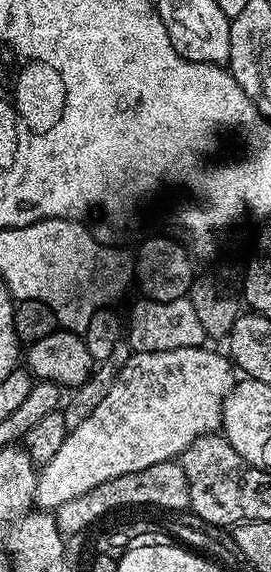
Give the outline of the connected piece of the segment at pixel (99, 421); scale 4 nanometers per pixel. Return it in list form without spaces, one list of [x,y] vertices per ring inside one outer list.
[[[203,345],[188,349],[168,349],[156,353],[133,352],[127,364],[120,369],[120,373],[116,377],[116,385],[112,385],[112,389],[108,389],[108,397],[104,397],[104,401],[100,401],[100,405],[96,405],[92,417],[87,417],[84,421],[80,421],[80,425],[69,428],[64,437],[64,445],[60,445],[60,450],[52,456],[52,461],[41,464],[34,497],[35,504],[42,509],[57,509],[60,505],[64,505],[64,501],[70,501],[72,497],[80,497],[84,493],[88,493],[88,489],[94,489],[96,485],[102,485],[104,481],[124,477],[124,473],[134,473],[140,469],[146,469],[148,465],[160,465],[177,460],[182,452],[188,449],[188,445],[192,445],[192,441],[196,441],[196,437],[217,432],[222,425],[222,406],[236,382],[236,371],[231,360],[223,352],[222,356],[220,352],[209,351],[208,348],[209,346]]]

